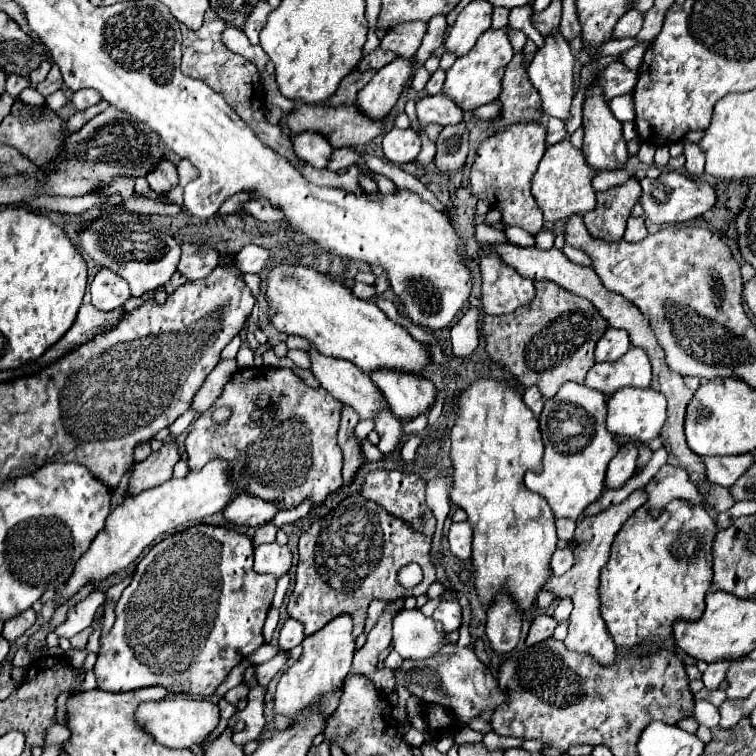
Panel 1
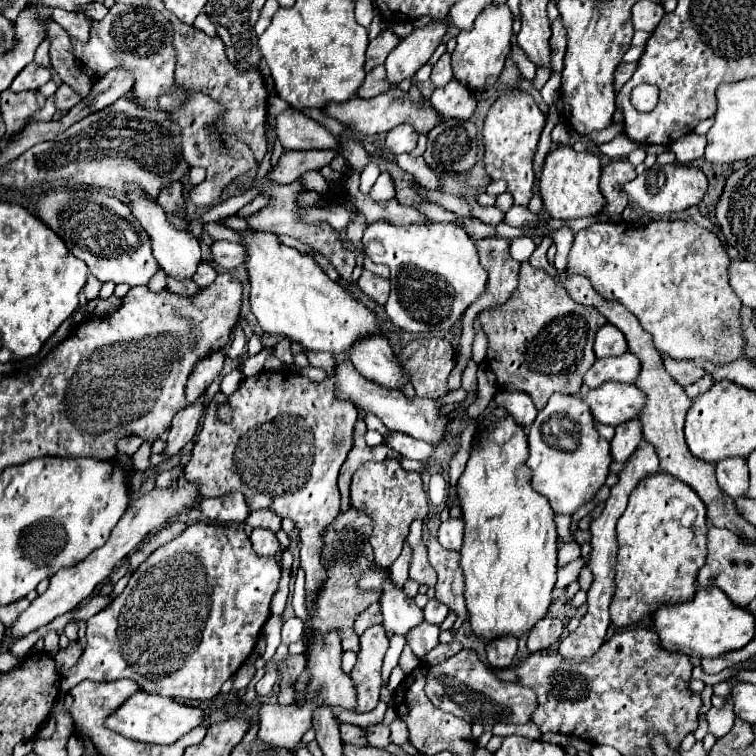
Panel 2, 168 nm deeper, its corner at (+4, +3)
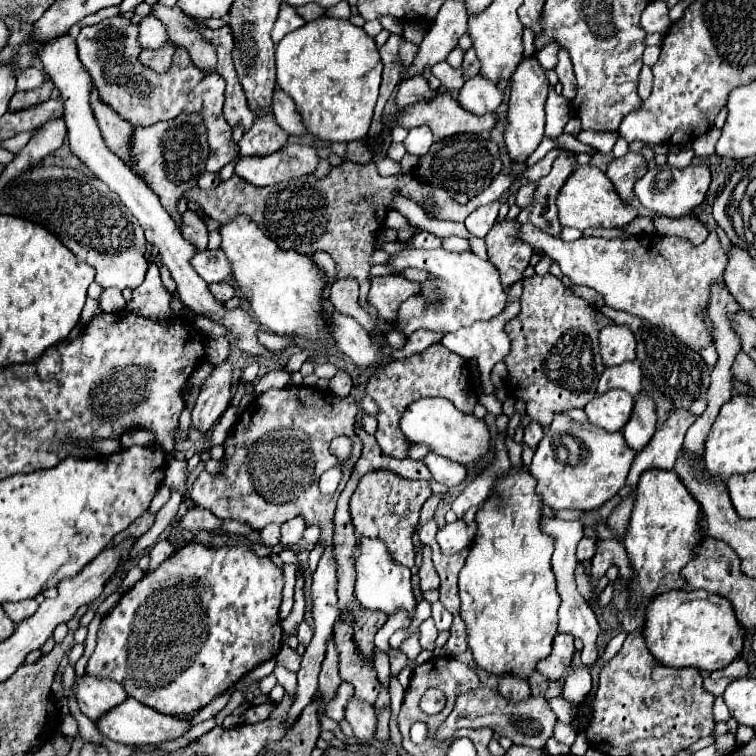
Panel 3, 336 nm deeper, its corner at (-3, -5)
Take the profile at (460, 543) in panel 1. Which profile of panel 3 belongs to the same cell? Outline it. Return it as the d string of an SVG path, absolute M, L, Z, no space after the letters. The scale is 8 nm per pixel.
M458 519L456 523L450 523L450 525L442 527L438 531L438 535L436 535L436 541L438 541L444 555L454 555L454 553L466 549L472 543L476 531L477 525L475 521L464 523L464 521Z

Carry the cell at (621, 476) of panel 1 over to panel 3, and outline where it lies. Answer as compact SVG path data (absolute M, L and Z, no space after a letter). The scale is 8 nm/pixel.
M642 391L634 405L632 419L626 423L626 429L622 431L622 435L624 435L626 443L630 445L630 449L636 449L636 453L638 453L652 439L654 431L656 431L654 401L648 395L644 395L644 391Z

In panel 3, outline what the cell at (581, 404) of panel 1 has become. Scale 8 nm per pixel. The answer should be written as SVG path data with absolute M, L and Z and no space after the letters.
M556 413L550 429L536 447L530 473L538 479L538 493L552 509L592 511L626 485L634 455L622 435L608 433L590 423L578 423L568 413Z

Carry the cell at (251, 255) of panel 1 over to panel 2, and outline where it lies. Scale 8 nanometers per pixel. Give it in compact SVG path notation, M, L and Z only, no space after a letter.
M215 241L211 245L211 261L223 269L233 269L245 261L245 249L239 243Z

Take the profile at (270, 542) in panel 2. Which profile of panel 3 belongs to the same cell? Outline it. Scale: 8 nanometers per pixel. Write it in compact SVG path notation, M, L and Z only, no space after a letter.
M266 525L260 531L260 539L264 547L276 547L280 545L280 525Z

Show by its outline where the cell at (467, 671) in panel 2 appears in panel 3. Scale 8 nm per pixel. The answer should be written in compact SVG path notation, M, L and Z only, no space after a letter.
M462 685L462 689L458 689L452 717L448 717L444 721L444 727L438 729L438 737L444 739L462 727L468 727L468 729L488 727L496 735L512 739L516 745L542 749L546 739L552 735L554 723L556 723L556 715L548 707L548 701L544 697L528 697L526 701L520 701L518 705L514 705L514 701L506 701L498 691L492 691L484 685L480 685L478 689L466 689L466 685Z

